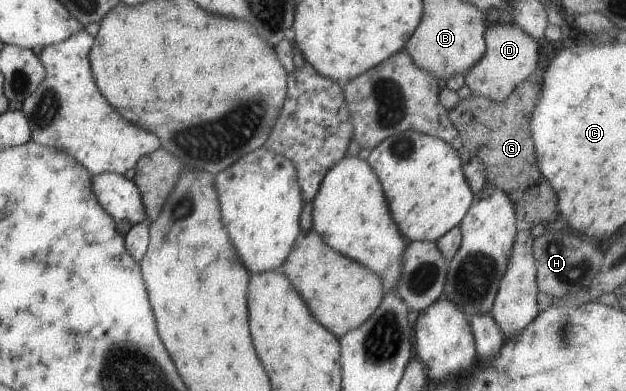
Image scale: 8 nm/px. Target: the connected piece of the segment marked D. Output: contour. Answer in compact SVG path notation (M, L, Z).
M492 22L484 29L485 49L478 60L465 74L465 85L472 94L493 99L495 102L506 99L518 83L528 76L538 75L536 60L538 44L532 36L525 34L516 24Z

